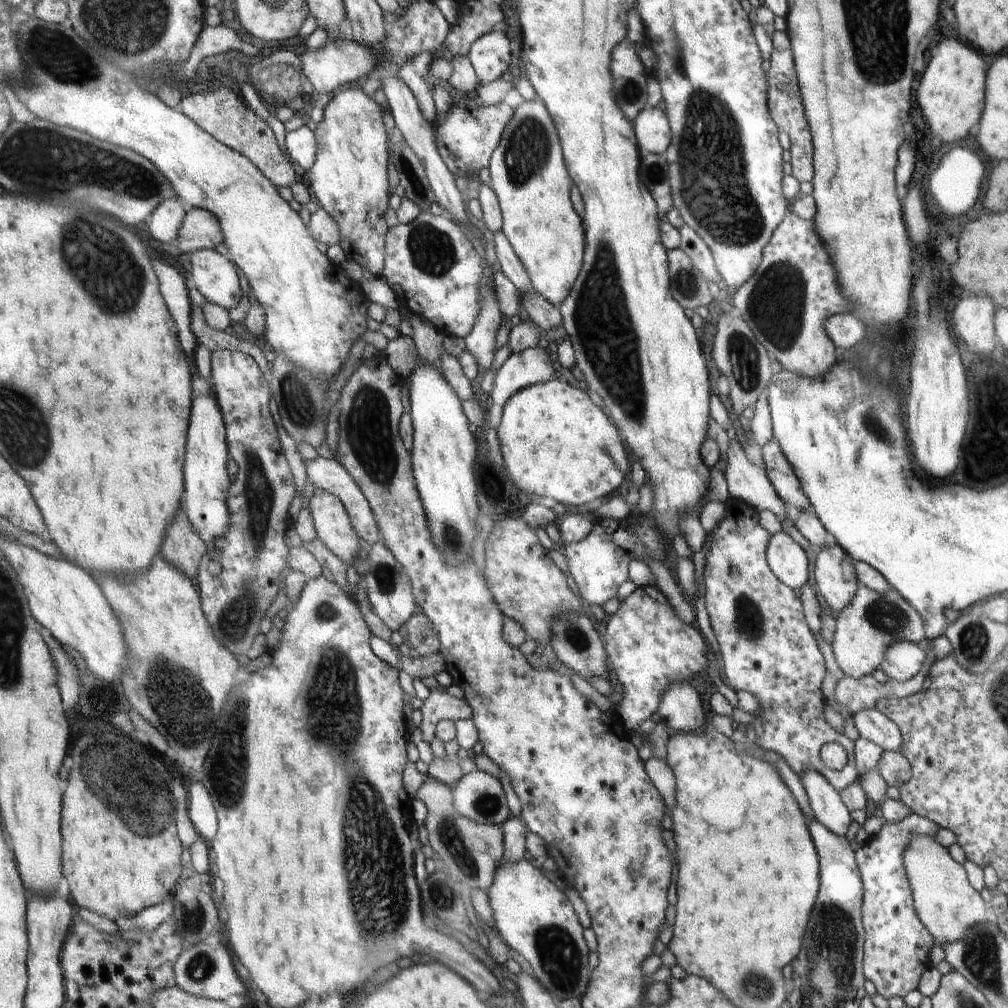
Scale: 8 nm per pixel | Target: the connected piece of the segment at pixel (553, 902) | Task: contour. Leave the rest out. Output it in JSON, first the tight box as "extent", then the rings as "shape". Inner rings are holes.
{"extent":[488,856,588,999],"shape":[[[504,856],[494,872],[488,896],[496,930],[507,946],[526,959],[553,999],[580,999],[588,986],[588,946],[568,898],[524,857],[504,860]]]}

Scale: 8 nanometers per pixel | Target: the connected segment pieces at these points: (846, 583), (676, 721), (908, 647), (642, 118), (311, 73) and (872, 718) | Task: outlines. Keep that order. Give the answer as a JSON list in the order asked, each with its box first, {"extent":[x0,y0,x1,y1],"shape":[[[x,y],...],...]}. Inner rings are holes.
[{"extent":[814,542,860,614],"shape":[[[831,542],[828,546],[820,548],[816,552],[816,560],[814,562],[814,582],[816,593],[825,607],[829,607],[835,614],[844,611],[856,598],[856,590],[860,587],[860,582],[856,582],[856,573],[849,553],[845,551],[838,543]]]},{"extent":[658,682,706,732],"shape":[[[674,682],[658,708],[661,721],[676,732],[704,732],[706,720],[696,688],[688,682]]]},{"extent":[880,640,925,682],"shape":[[[898,640],[886,650],[885,660],[880,670],[890,680],[906,682],[920,674],[925,658],[925,652],[918,644],[908,640]]]},{"extent":[634,106,673,156],"shape":[[[658,106],[645,108],[636,115],[634,129],[638,132],[638,140],[642,140],[642,150],[664,156],[673,138],[668,121]]]},{"extent":[299,38,378,96],"shape":[[[343,38],[326,42],[326,46],[322,46],[316,52],[308,49],[306,54],[299,56],[299,60],[300,68],[308,76],[308,80],[316,90],[315,96],[331,94],[330,92],[334,92],[338,86],[352,85],[365,79],[366,75],[373,72],[374,68],[378,66],[378,56],[374,52],[370,52],[370,48],[358,44],[358,41],[349,41]]]},{"extent":[852,708,902,751],"shape":[[[875,708],[860,710],[852,717],[860,737],[866,738],[883,748],[884,751],[899,751],[902,746],[902,733],[897,724],[885,713]]]}]

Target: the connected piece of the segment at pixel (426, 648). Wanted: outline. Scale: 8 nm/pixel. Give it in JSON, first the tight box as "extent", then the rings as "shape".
{"extent":[406,613,439,658],"shape":[[[423,613],[413,615],[406,626],[408,629],[407,643],[418,652],[418,656],[424,658],[439,650],[438,633]]]}

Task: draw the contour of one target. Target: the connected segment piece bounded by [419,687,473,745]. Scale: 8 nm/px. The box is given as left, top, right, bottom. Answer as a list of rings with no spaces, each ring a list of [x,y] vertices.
[[[430,687],[430,695],[424,700],[424,705],[421,708],[422,723],[420,724],[420,732],[424,742],[429,745],[434,740],[435,728],[438,722],[444,719],[452,720],[470,720],[473,715],[473,710],[470,705],[461,698],[451,696],[439,688],[440,691]]]

